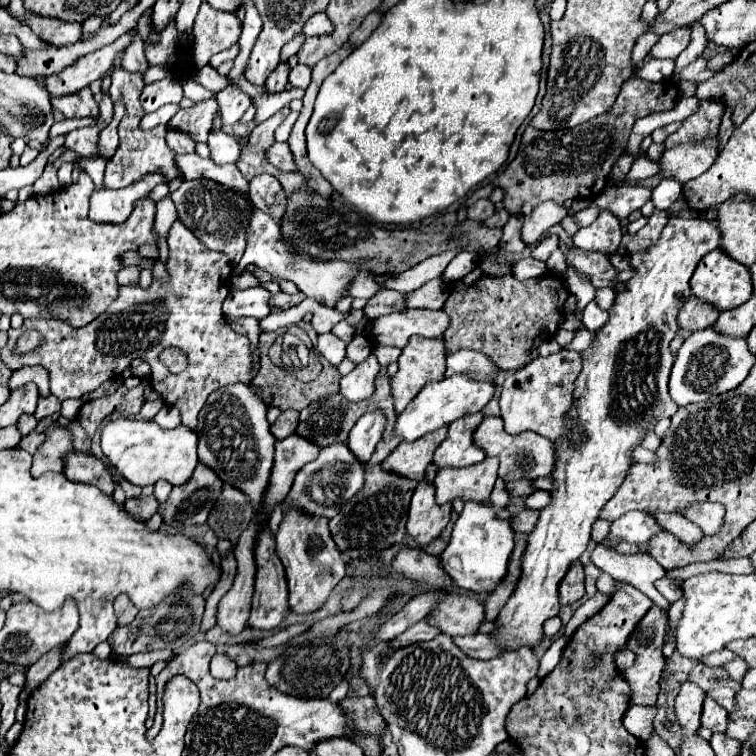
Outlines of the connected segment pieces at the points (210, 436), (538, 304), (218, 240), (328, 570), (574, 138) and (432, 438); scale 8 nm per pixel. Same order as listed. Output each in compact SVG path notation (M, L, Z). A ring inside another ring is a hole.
M232 383L232 385L226 385L222 389L214 391L208 397L206 405L202 407L202 411L198 415L198 427L196 427L200 463L204 463L206 467L212 467L212 471L216 471L216 475L224 483L244 491L252 499L254 509L258 509L262 505L262 497L266 493L266 485L268 485L268 477L270 477L270 469L272 469L272 461L274 461L276 439L270 433L270 423L266 419L266 409L268 407L256 397L256 393L252 391L250 385Z
M482 261L472 273L452 285L450 297L444 305L444 311L450 315L452 325L444 335L446 353L454 353L460 349L472 349L488 355L500 369L516 371L538 357L538 347L542 341L552 337L558 331L558 321L562 319L562 307L568 299L568 289L564 283L552 273L544 273L542 277L518 281L512 275L510 265L496 265L490 261Z
M196 179L196 181L184 181L174 193L172 201L178 209L178 219L212 251L220 251L230 257L230 261L238 263L244 245L246 245L246 227L248 227L248 199L236 195L234 191L220 187L218 183L212 183L208 179Z
M288 511L276 535L276 555L280 557L288 579L290 613L308 615L322 609L332 589L346 575L344 559L328 531L328 519L322 517L308 517L300 511Z
M632 77L624 83L612 109L594 117L592 121L586 121L582 125L576 125L576 127L564 129L564 131L538 131L534 127L526 127L516 159L492 181L494 187L500 187L504 191L504 209L514 215L518 199L520 199L520 209L522 209L528 201L530 201L530 205L532 205L532 201L534 201L534 205L538 205L548 199L552 199L556 203L564 203L564 201L576 199L576 197L578 199L596 197L606 187L606 177L608 177L612 165L624 153L634 121L640 117L646 117L650 113L656 113L656 111L670 111L676 103L678 103L678 85L674 81L648 83L644 79Z
M440 427L438 431L428 433L416 441L402 441L392 451L392 455L388 455L388 459L382 463L382 469L390 471L390 473L398 473L406 479L422 481L424 471L430 465L436 447L446 437L446 431L448 431L446 427Z

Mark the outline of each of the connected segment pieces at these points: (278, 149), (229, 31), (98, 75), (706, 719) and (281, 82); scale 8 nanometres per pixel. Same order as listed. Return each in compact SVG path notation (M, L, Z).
M274 143L268 149L268 159L280 171L298 171L298 167L296 167L296 163L292 159L292 151L290 151L288 143Z
M202 3L194 23L192 57L196 67L208 65L210 57L232 47L240 37L240 23L234 13L222 13Z
M136 29L124 33L124 35L118 37L114 43L102 47L100 51L92 51L92 53L80 57L74 65L66 67L62 73L50 75L50 77L44 81L46 91L48 91L52 97L74 95L76 91L82 91L84 87L88 87L92 81L102 79L102 77L112 69L114 57L116 57L118 53L122 53L122 51L130 45L130 41L132 41L134 35L136 35Z
M706 699L704 711L702 711L702 727L708 727L714 733L724 733L728 723L728 711L720 707L716 701Z
M280 63L280 65L272 71L270 79L266 79L264 87L266 87L268 93L280 93L280 91L284 91L286 83L288 83L288 65L286 65L286 63Z

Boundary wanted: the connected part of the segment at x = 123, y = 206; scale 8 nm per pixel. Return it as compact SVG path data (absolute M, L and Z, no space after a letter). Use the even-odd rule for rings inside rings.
M154 173L124 189L94 189L90 197L90 219L94 223L124 223L132 213L134 203L148 195L158 183L164 183L164 177Z

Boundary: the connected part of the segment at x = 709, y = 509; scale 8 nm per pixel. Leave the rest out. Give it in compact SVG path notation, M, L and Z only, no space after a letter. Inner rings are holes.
M696 503L684 511L684 517L694 521L706 535L714 535L724 519L724 507L720 503Z

